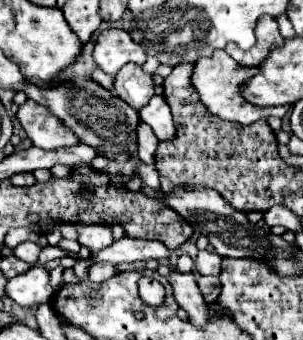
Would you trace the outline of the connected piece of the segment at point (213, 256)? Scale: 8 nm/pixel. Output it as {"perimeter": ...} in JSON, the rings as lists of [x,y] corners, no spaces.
{"perimeter":[[[202,250],[202,252],[196,256],[196,270],[198,270],[202,276],[218,276],[218,274],[220,274],[220,264],[222,264],[222,258],[220,258],[216,252],[206,252],[206,250]]]}

